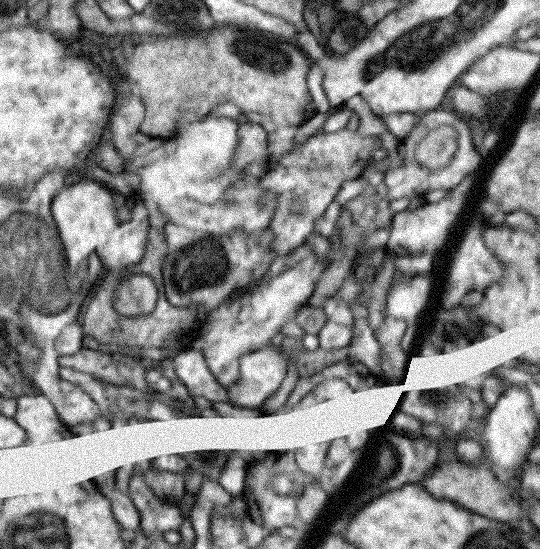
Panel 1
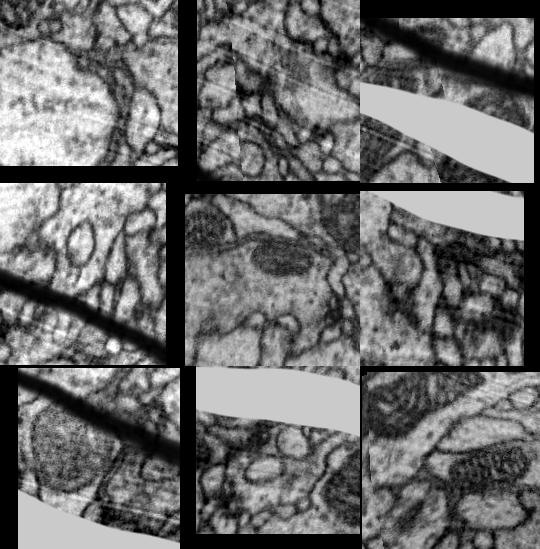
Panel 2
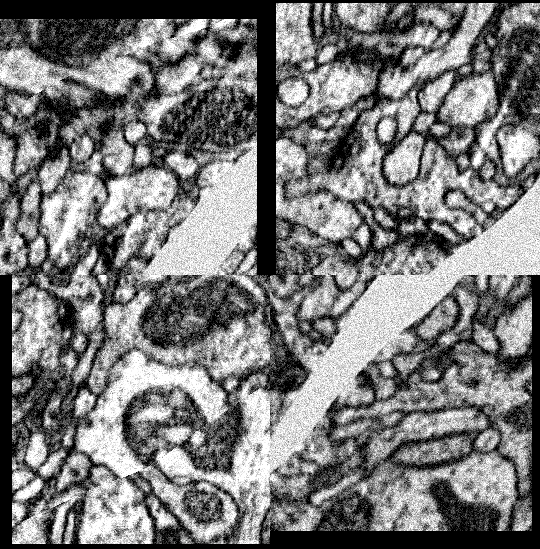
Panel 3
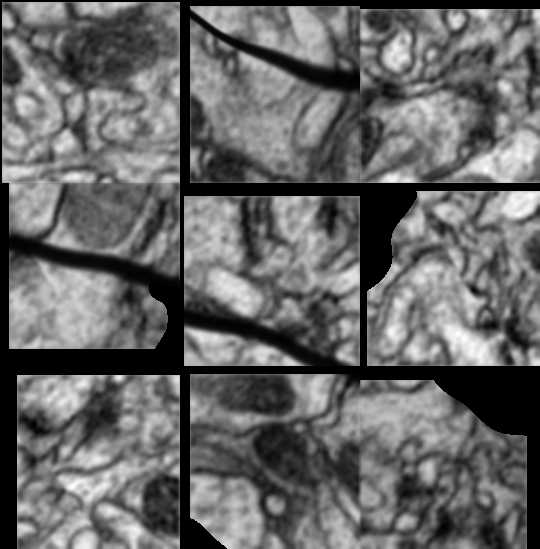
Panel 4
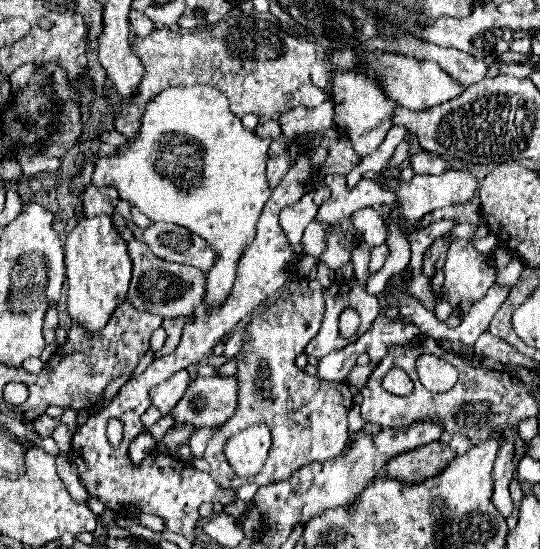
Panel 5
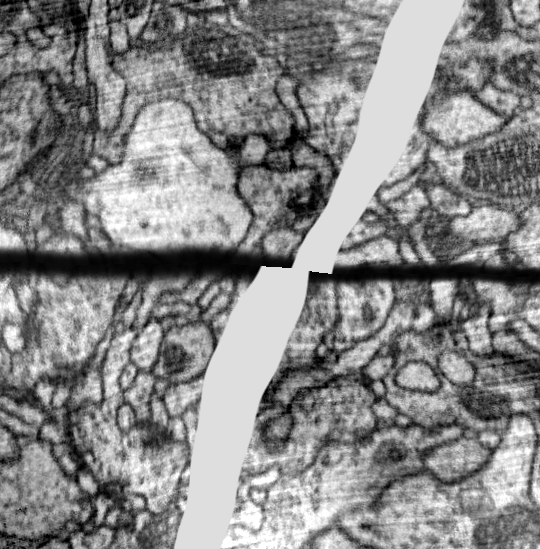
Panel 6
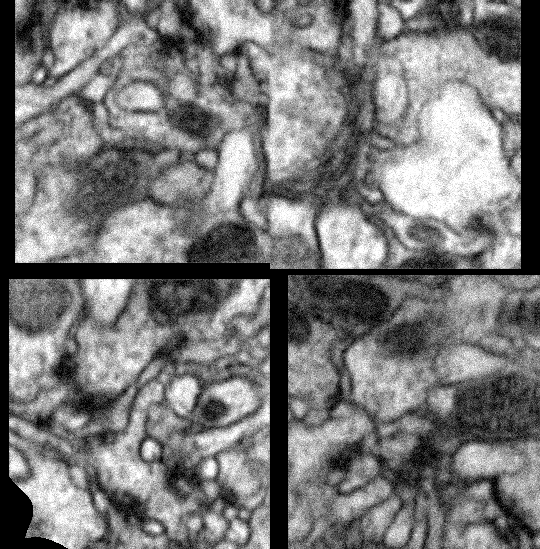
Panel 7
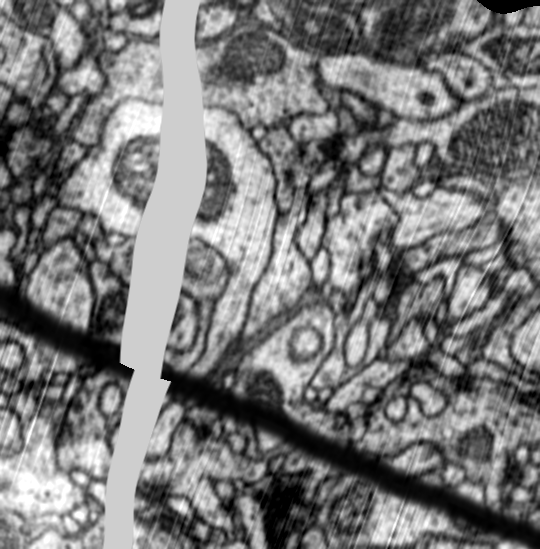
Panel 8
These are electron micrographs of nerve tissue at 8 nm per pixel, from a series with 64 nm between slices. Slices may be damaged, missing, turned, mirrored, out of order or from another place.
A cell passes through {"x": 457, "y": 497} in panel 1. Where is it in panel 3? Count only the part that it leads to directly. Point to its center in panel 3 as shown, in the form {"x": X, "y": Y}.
{"x": 448, "y": 450}

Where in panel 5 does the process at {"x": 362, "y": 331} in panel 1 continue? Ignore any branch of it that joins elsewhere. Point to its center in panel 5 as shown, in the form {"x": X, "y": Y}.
{"x": 358, "y": 377}

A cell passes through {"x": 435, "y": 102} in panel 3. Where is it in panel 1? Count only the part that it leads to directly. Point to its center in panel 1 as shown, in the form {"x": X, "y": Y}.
{"x": 189, "y": 365}

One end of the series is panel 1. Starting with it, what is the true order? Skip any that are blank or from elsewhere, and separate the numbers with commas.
1, 2, 4, 7, 6, 5, 8, 3

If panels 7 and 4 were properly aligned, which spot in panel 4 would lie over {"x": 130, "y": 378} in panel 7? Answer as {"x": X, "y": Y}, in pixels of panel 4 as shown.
{"x": 433, "y": 94}

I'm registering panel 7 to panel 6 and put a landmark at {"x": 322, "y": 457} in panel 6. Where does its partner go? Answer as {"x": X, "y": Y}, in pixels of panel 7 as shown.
{"x": 43, "y": 188}

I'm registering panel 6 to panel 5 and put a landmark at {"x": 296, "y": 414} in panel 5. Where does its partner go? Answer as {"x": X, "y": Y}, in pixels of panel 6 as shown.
{"x": 320, "y": 401}

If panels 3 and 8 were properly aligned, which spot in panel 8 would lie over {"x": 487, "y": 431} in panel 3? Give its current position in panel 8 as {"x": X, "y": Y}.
{"x": 450, "y": 464}

